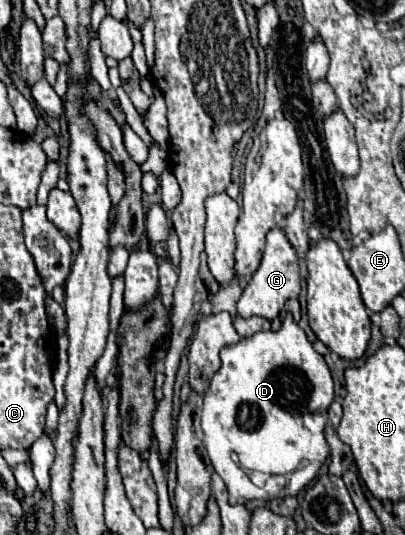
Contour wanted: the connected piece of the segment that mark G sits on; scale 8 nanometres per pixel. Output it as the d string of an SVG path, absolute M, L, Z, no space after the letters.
M274 227L266 235L266 247L264 247L262 261L260 261L256 273L252 275L252 279L248 281L242 297L238 299L238 315L240 317L260 315L260 317L266 317L266 319L272 321L274 317L278 317L284 303L288 299L296 299L298 293L300 293L298 253L292 247L292 243L286 239L284 231L280 227Z

